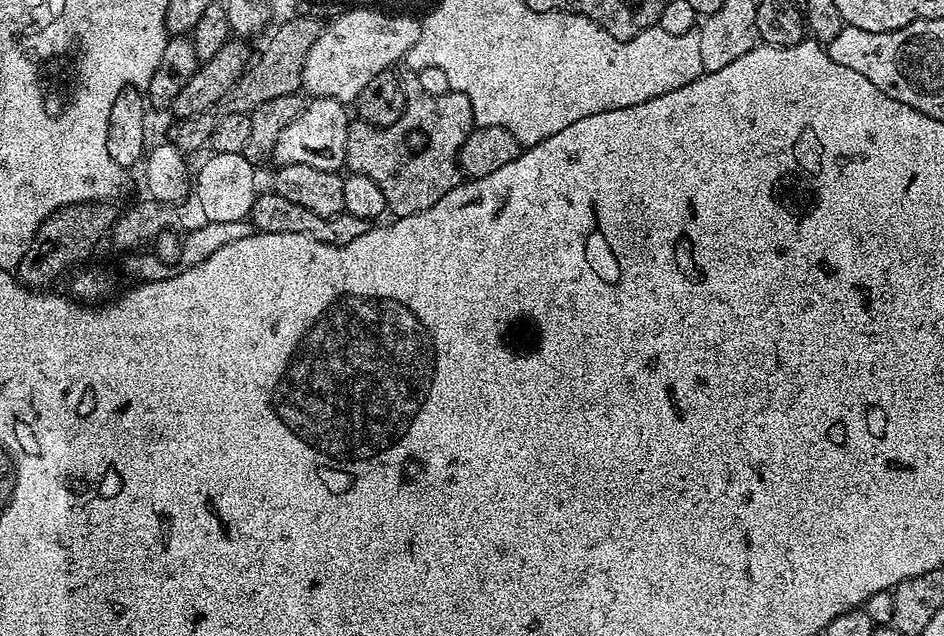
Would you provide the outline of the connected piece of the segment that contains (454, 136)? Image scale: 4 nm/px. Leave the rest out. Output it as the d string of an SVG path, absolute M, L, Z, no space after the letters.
M419 90L413 92L413 96L411 93L407 97L404 112L398 122L385 128L363 122L352 122L348 125L347 167L352 167L353 173L368 176L379 186L387 211L393 212L391 215L396 218L412 216L415 212L434 206L434 202L438 202L442 194L461 183L462 173L458 167L460 148L474 127L470 98L466 98L466 94L451 90L441 96L431 96Z

